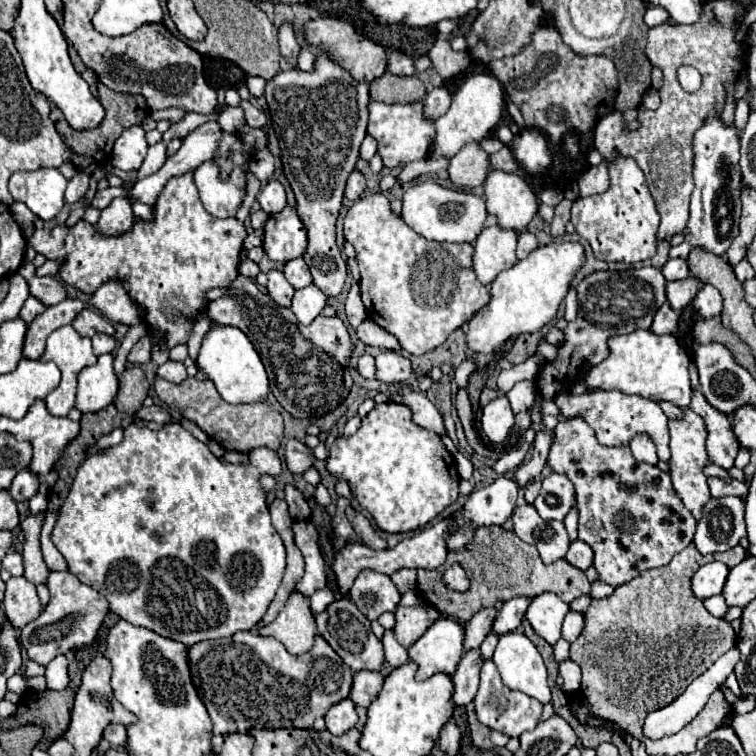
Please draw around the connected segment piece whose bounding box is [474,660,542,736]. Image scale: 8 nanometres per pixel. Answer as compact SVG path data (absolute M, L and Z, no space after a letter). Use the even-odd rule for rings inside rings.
M486 660L482 666L480 688L478 688L478 694L474 698L474 704L476 704L478 720L484 726L498 730L506 736L520 736L524 730L534 730L536 724L540 722L540 716L542 716L542 704L538 700L534 700L522 692L514 692L502 684L500 674L498 674L492 660Z

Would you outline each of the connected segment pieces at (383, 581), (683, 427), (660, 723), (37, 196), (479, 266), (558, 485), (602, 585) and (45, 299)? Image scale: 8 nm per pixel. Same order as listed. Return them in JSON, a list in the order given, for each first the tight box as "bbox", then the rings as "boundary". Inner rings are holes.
[{"bbox":[350,570,400,620],"boundary":[[[366,570],[358,574],[358,580],[354,580],[350,598],[368,620],[376,620],[382,612],[396,610],[400,594],[386,574]]]},{"bbox":[668,408,710,520],"boundary":[[[684,408],[684,416],[668,420],[668,428],[670,428],[670,452],[672,452],[668,466],[670,466],[672,486],[678,494],[678,498],[684,502],[684,506],[698,520],[698,516],[702,512],[702,504],[706,500],[710,500],[710,490],[708,490],[706,476],[704,476],[704,466],[710,464],[710,458],[706,452],[706,436],[708,436],[706,422],[702,420],[702,416],[698,416],[690,408]]]},{"bbox":[644,648,738,738],"boundary":[[[732,648],[730,652],[726,652],[724,656],[720,656],[702,676],[698,676],[698,678],[684,690],[684,694],[678,696],[670,706],[660,708],[660,710],[656,710],[656,712],[650,712],[648,718],[646,718],[646,722],[644,722],[644,732],[646,732],[646,736],[650,736],[650,738],[662,738],[662,736],[670,736],[670,734],[676,734],[678,730],[682,730],[682,728],[684,728],[690,720],[694,720],[694,716],[706,706],[706,702],[708,702],[708,698],[712,696],[712,692],[714,692],[716,688],[720,688],[720,686],[724,684],[724,680],[734,672],[736,662],[738,662],[738,648]]]},{"bbox":[10,168,68,220],"boundary":[[[38,168],[34,172],[14,172],[10,176],[10,194],[24,202],[38,218],[52,220],[64,206],[68,180],[58,168]]]},{"bbox":[474,226,518,284],"boundary":[[[490,226],[480,232],[474,242],[474,272],[482,284],[492,284],[502,270],[518,262],[516,258],[518,232],[502,226]]]},{"bbox":[534,472,576,520],"boundary":[[[552,472],[542,480],[542,490],[534,500],[534,508],[544,520],[564,520],[576,504],[576,486],[564,474]]]},{"bbox":[590,580,612,598],"boundary":[[[598,580],[598,582],[592,584],[590,598],[606,598],[606,596],[610,596],[610,594],[612,594],[612,586],[610,586],[610,584],[606,584],[606,582],[602,582],[602,580]]]},{"bbox":[18,262,66,306],"boundary":[[[24,262],[18,268],[18,274],[28,282],[30,296],[38,298],[44,306],[54,306],[66,298],[66,290],[62,282],[54,276],[38,276],[32,262]]]}]

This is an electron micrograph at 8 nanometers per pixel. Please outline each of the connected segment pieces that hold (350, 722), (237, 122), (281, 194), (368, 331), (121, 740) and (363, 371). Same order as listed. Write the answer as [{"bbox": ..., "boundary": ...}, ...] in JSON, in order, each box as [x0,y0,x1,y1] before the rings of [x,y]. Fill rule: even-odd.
[{"bbox":[324,698,358,734],"boundary":[[[344,698],[340,700],[338,704],[334,704],[328,714],[324,716],[326,720],[326,728],[332,732],[332,734],[342,734],[350,728],[356,728],[358,724],[358,714],[356,714],[356,704],[352,702],[352,698]]]},{"bbox":[218,106,246,134],"boundary":[[[224,106],[218,122],[220,122],[220,126],[222,126],[224,132],[234,132],[236,134],[246,124],[246,118],[244,118],[244,112],[242,112],[240,106],[236,106],[236,108]]]},{"bbox":[258,180,286,214],"boundary":[[[268,180],[258,194],[258,202],[266,214],[278,214],[286,206],[286,192],[284,186],[276,180]]]},{"bbox":[356,320,402,350],"boundary":[[[364,320],[358,330],[356,330],[358,338],[368,344],[368,346],[376,346],[376,348],[388,348],[388,350],[402,350],[400,342],[396,336],[392,336],[390,332],[386,332],[384,328],[380,328],[378,324],[374,324],[372,320]]]},{"bbox":[104,724,128,748],"boundary":[[[110,724],[110,726],[104,730],[104,738],[106,738],[114,748],[126,746],[126,742],[128,742],[126,726],[124,726],[124,724]]]},{"bbox":[358,354,376,378],"boundary":[[[370,354],[360,356],[360,360],[358,360],[358,372],[364,378],[374,378],[376,376],[376,364],[374,364],[374,358]]]}]

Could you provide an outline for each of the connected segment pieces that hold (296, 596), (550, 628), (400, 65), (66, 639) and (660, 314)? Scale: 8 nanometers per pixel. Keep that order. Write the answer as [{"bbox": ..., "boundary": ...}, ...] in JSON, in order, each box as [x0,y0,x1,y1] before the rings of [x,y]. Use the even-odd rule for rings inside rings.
[{"bbox":[258,592,316,654],"boundary":[[[292,592],[284,610],[272,622],[258,628],[258,632],[282,642],[290,654],[308,652],[316,636],[316,624],[308,606],[308,598],[300,592]]]},{"bbox":[526,594,568,644],"boundary":[[[540,594],[532,600],[526,612],[526,620],[532,624],[534,632],[542,636],[548,644],[556,644],[560,640],[560,626],[568,612],[568,604],[562,602],[556,594]]]},{"bbox":[388,50,414,76],"boundary":[[[392,50],[388,56],[388,72],[396,76],[414,76],[414,58],[404,54],[402,50]]]},{"bbox":[18,572,108,666],"boundary":[[[56,572],[48,574],[48,588],[50,588],[50,602],[44,612],[20,630],[18,642],[22,650],[40,666],[46,666],[56,654],[64,654],[70,648],[84,648],[96,640],[98,628],[102,626],[104,616],[108,614],[108,600],[96,592],[94,588],[82,584],[70,572]]]},{"bbox":[650,304,678,334],"boundary":[[[664,304],[656,312],[650,330],[654,334],[666,334],[666,332],[674,332],[676,326],[678,326],[678,314],[676,314],[676,310],[670,304]]]}]

